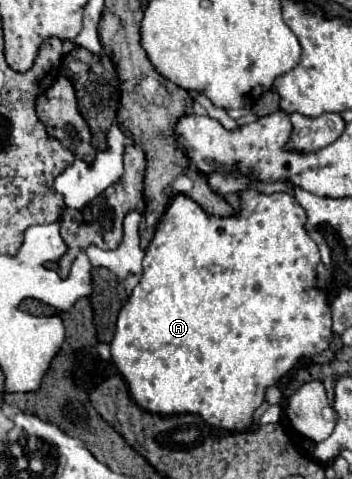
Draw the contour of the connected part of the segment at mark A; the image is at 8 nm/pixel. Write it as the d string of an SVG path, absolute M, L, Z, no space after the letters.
M254 188L238 192L240 204L234 216L230 218L216 218L206 214L192 198L178 194L168 204L164 216L160 218L156 226L156 234L146 248L144 256L144 274L138 282L138 286L132 290L130 298L122 306L118 314L118 330L114 332L110 350L112 350L112 362L118 368L118 372L128 382L128 390L136 404L152 414L200 414L210 426L226 432L242 432L250 428L254 410L264 402L266 388L276 386L282 376L286 376L300 358L312 358L314 354L320 354L329 347L332 335L332 315L326 296L326 284L331 276L322 262L320 252L314 240L308 236L304 224L306 224L306 212L302 206L298 206L296 198L292 194L262 194Z

